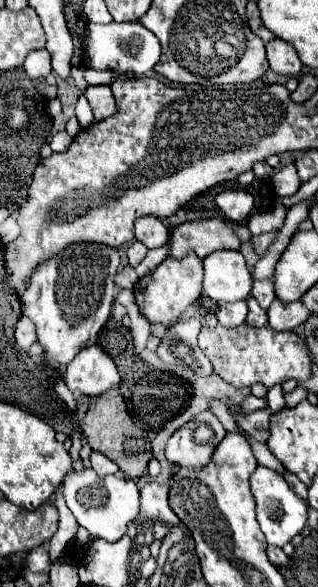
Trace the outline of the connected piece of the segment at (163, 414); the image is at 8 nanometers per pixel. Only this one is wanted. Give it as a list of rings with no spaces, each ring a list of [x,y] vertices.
[[[108,320],[98,336],[98,344],[106,354],[110,354],[118,366],[122,382],[104,392],[104,396],[86,398],[78,396],[78,424],[92,446],[92,450],[102,452],[110,460],[118,464],[118,468],[132,480],[140,478],[146,472],[146,466],[152,458],[150,448],[150,434],[156,428],[162,428],[176,416],[184,416],[184,424],[192,420],[196,414],[210,410],[210,400],[232,400],[236,398],[236,388],[224,384],[216,374],[210,376],[196,376],[192,370],[184,368],[168,368],[156,370],[148,366],[140,356],[134,352],[130,330],[122,326],[118,320]]]

